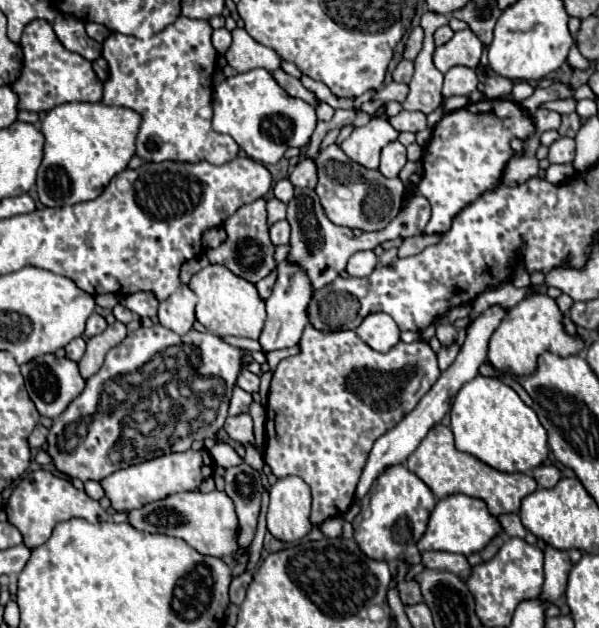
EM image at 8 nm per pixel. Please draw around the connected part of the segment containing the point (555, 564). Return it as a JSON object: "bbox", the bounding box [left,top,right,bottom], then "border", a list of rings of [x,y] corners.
{"bbox":[541,545,579,603],"border":[[[551,545],[545,547],[545,585],[541,591],[541,601],[555,603],[565,593],[569,569],[579,561],[579,557],[579,549],[561,551],[553,549]]]}

